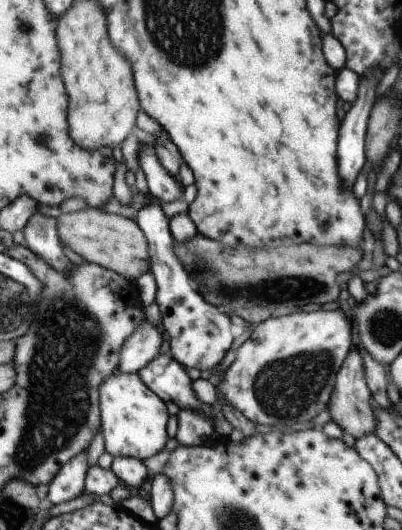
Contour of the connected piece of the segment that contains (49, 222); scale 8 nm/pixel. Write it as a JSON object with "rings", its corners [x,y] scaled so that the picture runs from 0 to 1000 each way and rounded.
{"rings":[[[90,398],[57,432],[62,466],[132,511],[159,517],[172,492],[154,477],[142,451],[137,413],[104,408]]]}

